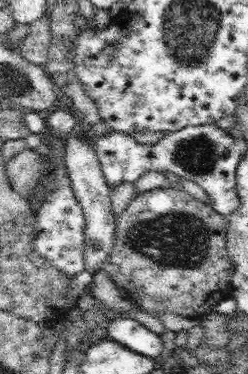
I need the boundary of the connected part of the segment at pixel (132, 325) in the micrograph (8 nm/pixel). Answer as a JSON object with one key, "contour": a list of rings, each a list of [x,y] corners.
{"contour":[[[122,318],[106,323],[106,338],[110,338],[142,355],[155,358],[162,353],[160,335],[142,326],[132,318]]]}

